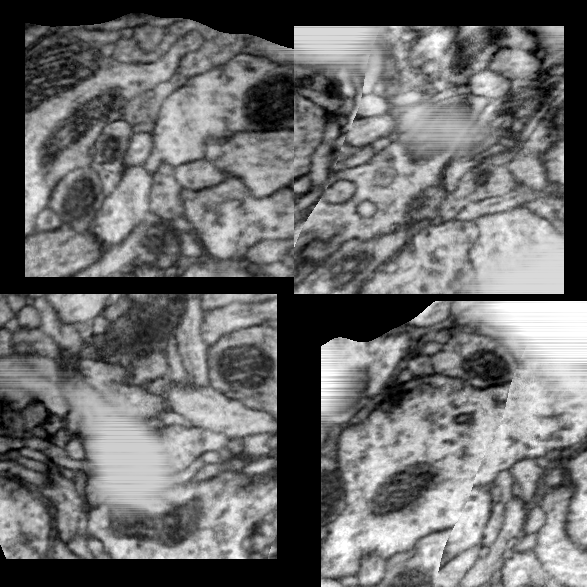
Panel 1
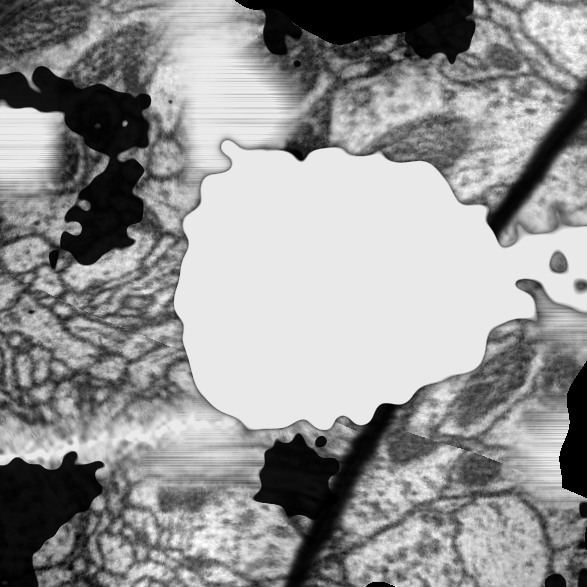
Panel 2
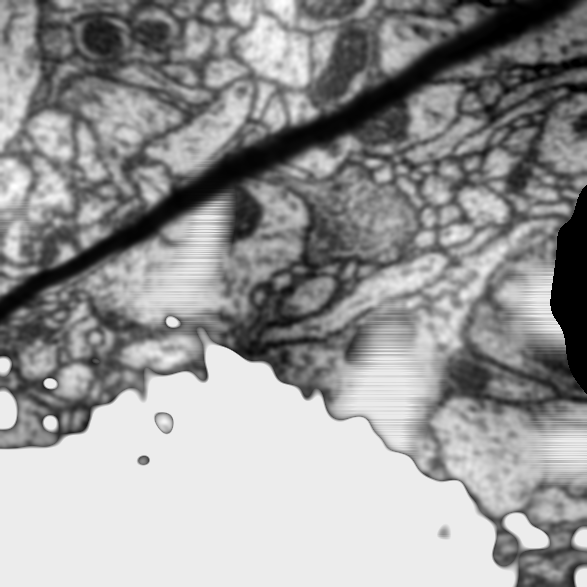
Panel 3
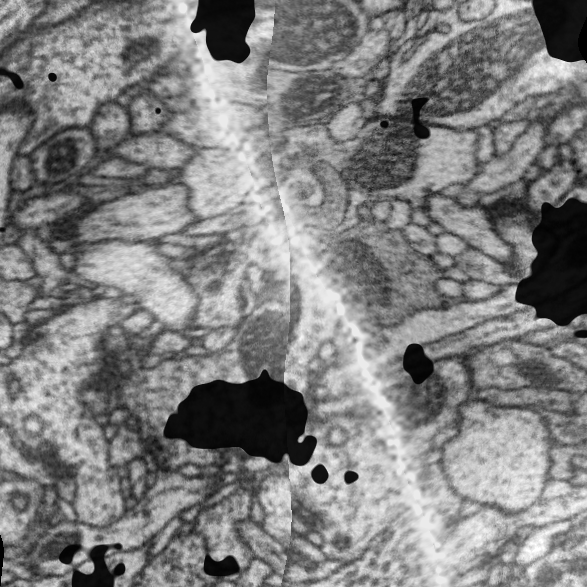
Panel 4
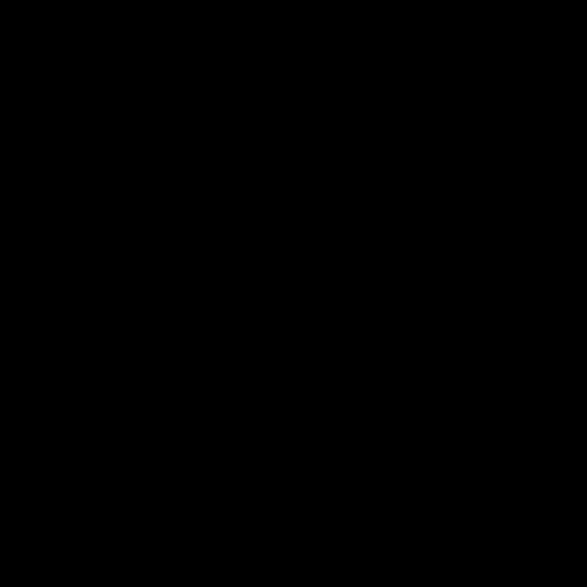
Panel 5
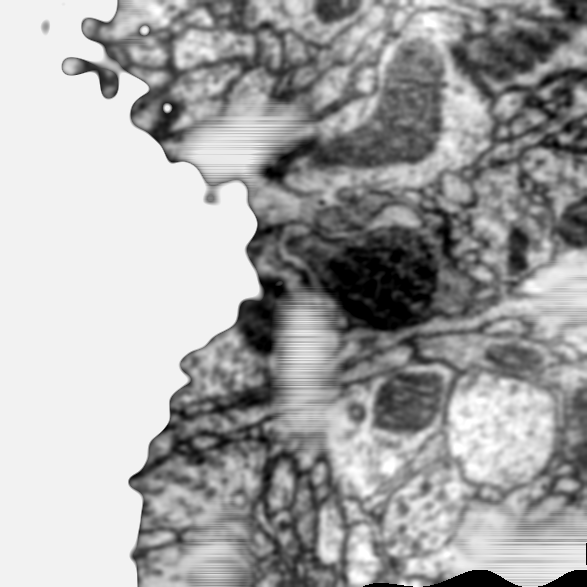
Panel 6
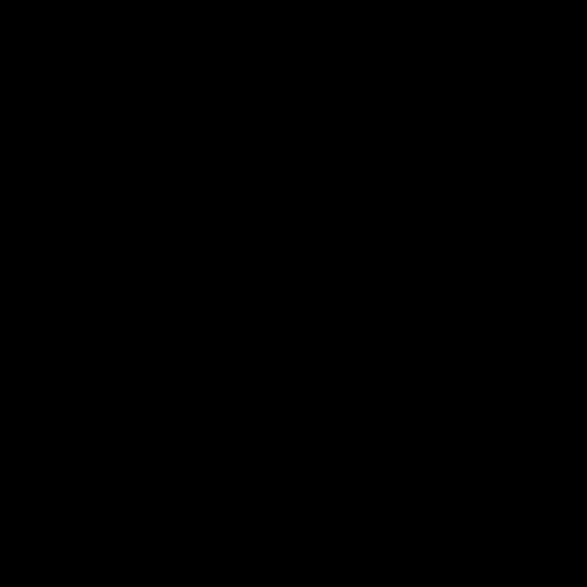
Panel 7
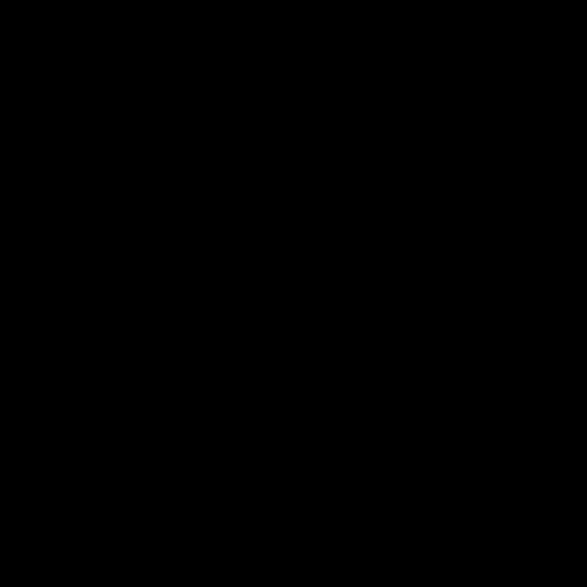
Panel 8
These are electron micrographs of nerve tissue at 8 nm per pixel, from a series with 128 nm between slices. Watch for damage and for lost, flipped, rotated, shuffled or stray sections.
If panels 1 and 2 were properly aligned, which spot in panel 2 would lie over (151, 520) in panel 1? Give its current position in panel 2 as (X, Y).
(191, 494)

